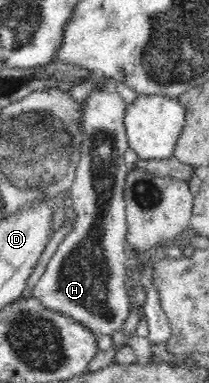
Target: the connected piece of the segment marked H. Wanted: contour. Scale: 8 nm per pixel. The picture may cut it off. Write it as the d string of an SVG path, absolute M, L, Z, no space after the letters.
M112 88L91 94L85 103L86 108L83 116L85 137L81 146L77 177L69 196L76 218L72 230L60 242L58 249L46 264L45 271L32 287L31 296L38 300L44 309L72 318L96 336L112 336L115 332L119 332L119 336L125 336L127 344L136 351L139 360L147 365L153 356L147 337L139 337L136 333L127 334L124 330L124 324L134 306L132 291L126 285L126 279L128 279L126 260L129 257L129 249L127 247L127 215L123 195L126 176L130 170L124 164L124 152L128 148L128 141L126 141L126 131L122 120L124 120L127 103Z

